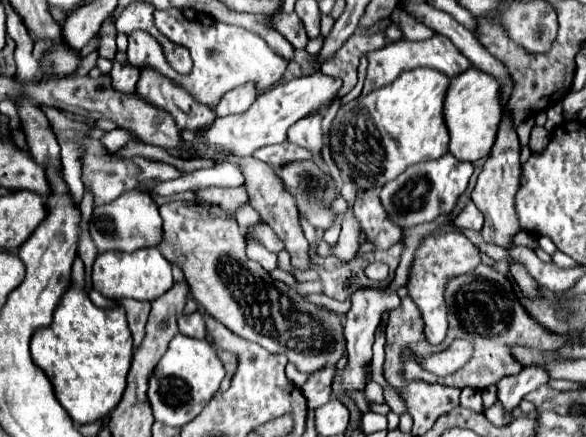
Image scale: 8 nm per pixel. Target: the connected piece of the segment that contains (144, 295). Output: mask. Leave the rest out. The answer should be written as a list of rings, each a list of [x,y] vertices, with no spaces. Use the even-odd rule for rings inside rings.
[[[139,249],[133,253],[123,251],[107,251],[97,255],[93,265],[93,287],[109,299],[139,299],[153,301],[173,287],[171,263],[159,253],[159,249]]]

